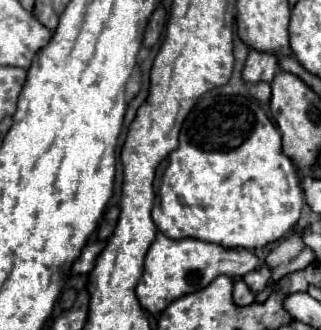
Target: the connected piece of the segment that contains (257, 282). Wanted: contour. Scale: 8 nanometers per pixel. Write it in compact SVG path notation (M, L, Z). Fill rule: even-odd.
M261 263L261 267L255 269L255 271L251 271L251 273L247 273L247 275L243 277L243 281L245 281L255 293L259 293L259 291L265 289L267 281L271 279L271 273L273 273L273 269L271 269L267 263Z

